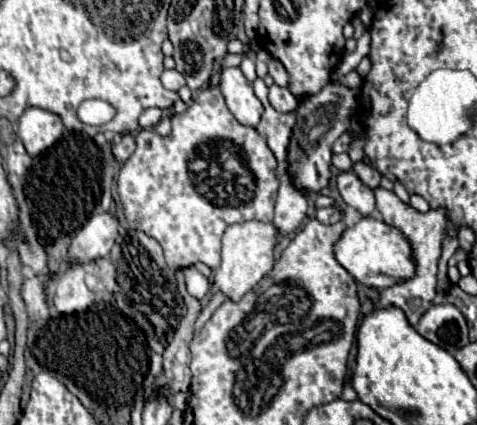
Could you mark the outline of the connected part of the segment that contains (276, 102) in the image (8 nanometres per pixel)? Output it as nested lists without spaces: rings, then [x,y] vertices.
[[[272,85],[272,87],[270,87],[268,99],[270,99],[270,105],[272,105],[276,111],[280,111],[280,113],[292,113],[292,111],[296,111],[296,107],[298,107],[298,99],[296,99],[288,89],[278,87],[278,85]]]

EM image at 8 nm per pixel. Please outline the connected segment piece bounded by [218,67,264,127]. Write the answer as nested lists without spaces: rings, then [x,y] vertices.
[[[226,67],[220,73],[220,83],[218,83],[228,109],[232,115],[242,123],[254,127],[260,121],[260,115],[264,111],[262,103],[254,95],[252,81],[244,77],[240,67]]]

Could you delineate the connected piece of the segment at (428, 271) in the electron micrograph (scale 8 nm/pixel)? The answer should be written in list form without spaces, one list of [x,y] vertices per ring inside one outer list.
[[[378,187],[374,191],[376,195],[376,209],[382,215],[382,221],[390,227],[396,227],[410,243],[412,247],[412,257],[414,257],[414,265],[416,265],[416,273],[414,277],[392,285],[388,289],[382,289],[378,293],[378,299],[374,301],[374,305],[378,309],[386,309],[390,305],[396,305],[398,309],[402,309],[410,321],[410,325],[414,327],[418,323],[418,319],[422,317],[422,313],[432,305],[432,299],[436,295],[436,265],[440,259],[440,249],[442,249],[442,239],[444,239],[444,231],[448,225],[448,217],[444,209],[430,209],[428,213],[418,213],[416,209],[404,205],[392,191],[386,191],[382,187]]]

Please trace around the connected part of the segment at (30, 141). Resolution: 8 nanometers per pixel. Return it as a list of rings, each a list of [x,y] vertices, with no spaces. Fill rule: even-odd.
[[[28,107],[18,119],[16,135],[24,143],[28,155],[38,155],[62,135],[64,123],[56,113],[48,113],[40,107]]]

